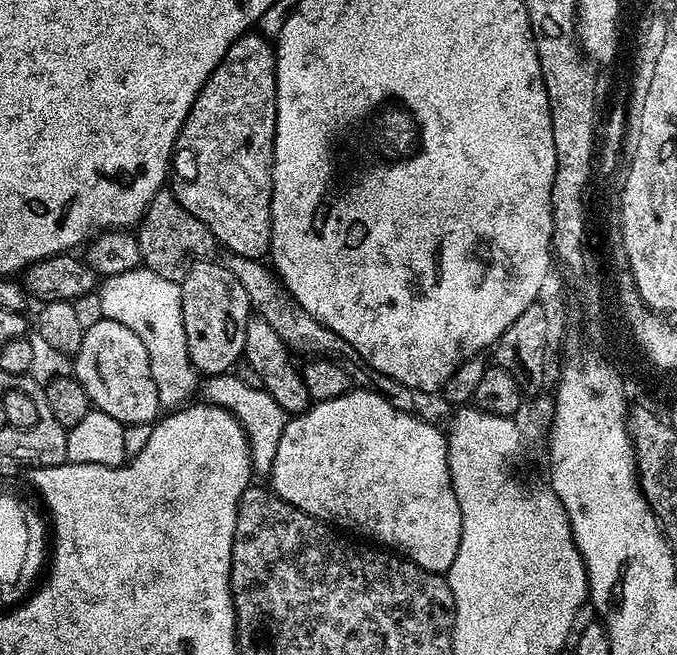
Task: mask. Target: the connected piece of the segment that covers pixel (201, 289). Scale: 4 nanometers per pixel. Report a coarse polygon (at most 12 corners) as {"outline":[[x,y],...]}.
{"outline":[[196,262],[180,284],[197,373],[244,354],[250,305],[223,263]]}

